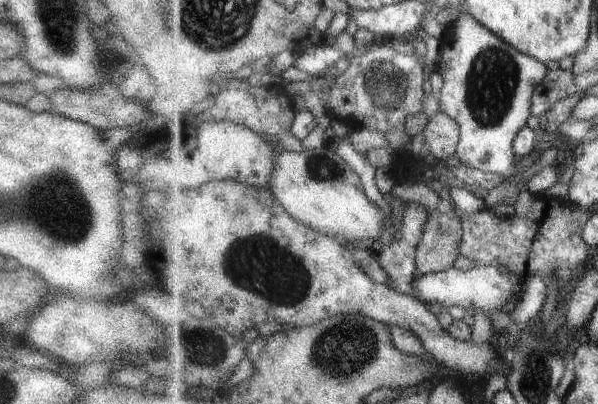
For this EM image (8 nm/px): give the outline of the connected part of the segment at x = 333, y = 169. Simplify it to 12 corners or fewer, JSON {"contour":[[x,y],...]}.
{"contour":[[325,145],[276,152],[269,189],[285,210],[348,244],[388,217]]}

